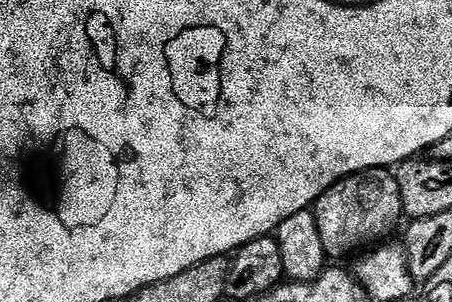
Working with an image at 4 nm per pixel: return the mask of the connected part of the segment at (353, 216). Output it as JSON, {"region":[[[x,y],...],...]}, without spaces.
{"region":[[[369,168],[338,180],[313,204],[312,211],[316,227],[320,229],[320,242],[324,242],[324,250],[330,258],[353,257],[359,250],[385,241],[389,237],[386,235],[404,220],[398,178],[390,168]]]}

